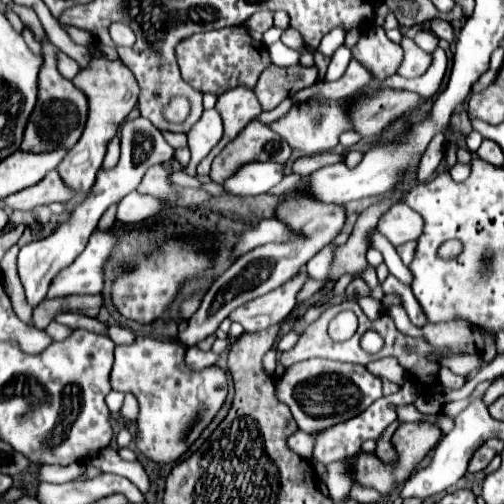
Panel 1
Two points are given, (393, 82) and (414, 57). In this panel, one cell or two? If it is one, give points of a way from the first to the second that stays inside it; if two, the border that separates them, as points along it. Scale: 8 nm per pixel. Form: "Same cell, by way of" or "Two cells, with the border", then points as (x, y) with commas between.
Two cells, with the border (396, 74), (405, 79), (420, 77), (423, 73), (427, 72), (429, 65), (431, 65), (431, 54)

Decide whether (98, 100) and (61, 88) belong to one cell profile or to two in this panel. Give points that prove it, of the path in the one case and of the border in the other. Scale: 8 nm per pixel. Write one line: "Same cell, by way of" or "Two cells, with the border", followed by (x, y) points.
Two cells, with the border (68, 150), (74, 147), (77, 141), (81, 139), (89, 114), (89, 100), (83, 91), (73, 85), (72, 80)

